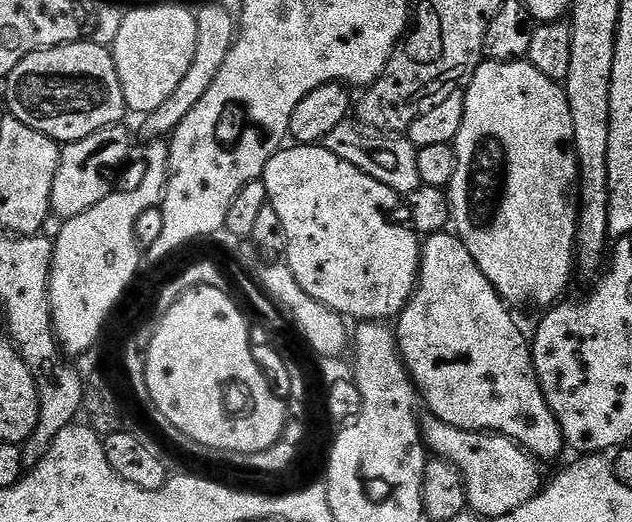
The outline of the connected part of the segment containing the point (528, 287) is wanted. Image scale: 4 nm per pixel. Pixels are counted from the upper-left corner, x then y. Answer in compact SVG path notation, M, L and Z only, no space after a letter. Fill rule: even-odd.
M483 61L465 84L464 121L460 121L460 133L453 141L456 153L456 169L448 188L450 197L450 218L453 230L464 241L468 253L480 265L480 273L492 281L498 294L507 304L535 303L541 309L557 304L563 298L570 278L576 275L576 248L578 245L578 158L574 152L574 134L572 133L572 113L568 109L568 97L562 83L554 83L544 73L540 73L529 61L513 63L495 63Z

